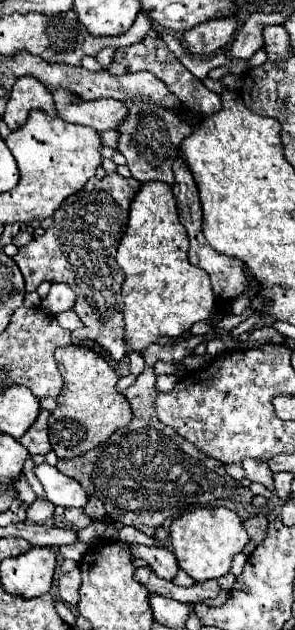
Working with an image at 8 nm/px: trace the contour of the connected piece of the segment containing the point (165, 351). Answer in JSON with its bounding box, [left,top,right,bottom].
[57,336,239,536]

